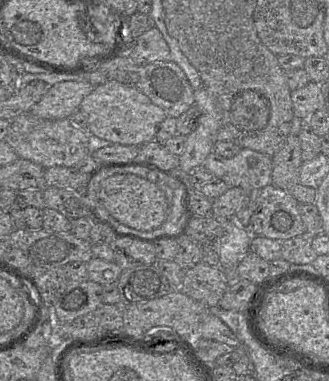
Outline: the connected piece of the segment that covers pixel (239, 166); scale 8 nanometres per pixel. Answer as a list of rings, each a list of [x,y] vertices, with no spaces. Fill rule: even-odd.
[[[240,148],[233,157],[222,157],[212,151],[203,168],[228,187],[240,187],[247,192],[257,192],[271,184],[271,157],[248,148]]]

